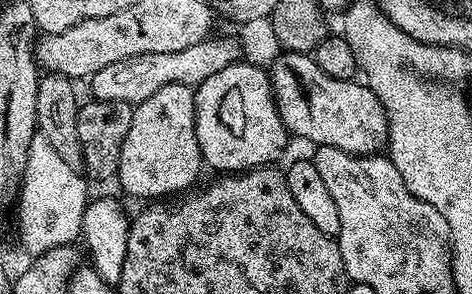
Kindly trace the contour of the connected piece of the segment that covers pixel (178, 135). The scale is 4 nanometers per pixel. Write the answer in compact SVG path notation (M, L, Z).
M171 83L167 87L159 87L159 91L155 91L155 95L151 95L151 99L143 99L135 106L131 131L127 131L127 139L123 139L123 151L119 155L115 174L115 181L118 181L131 196L165 199L168 198L165 197L168 193L181 195L190 187L198 184L198 182L196 183L197 176L200 175L201 169L203 170L203 162L195 135L194 96L194 90L190 86Z

